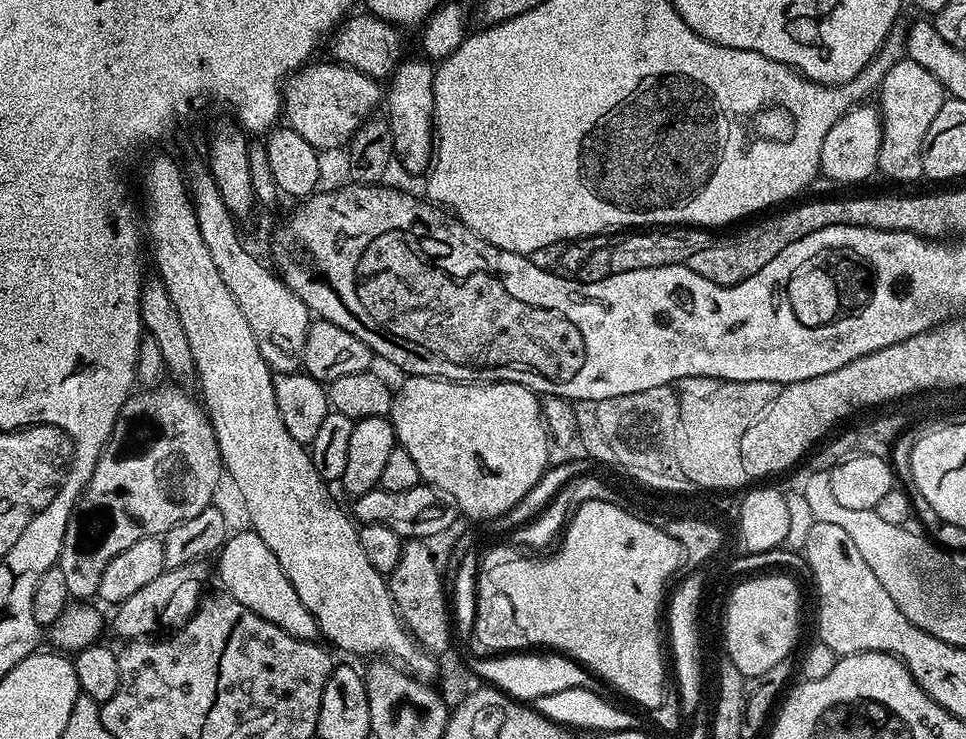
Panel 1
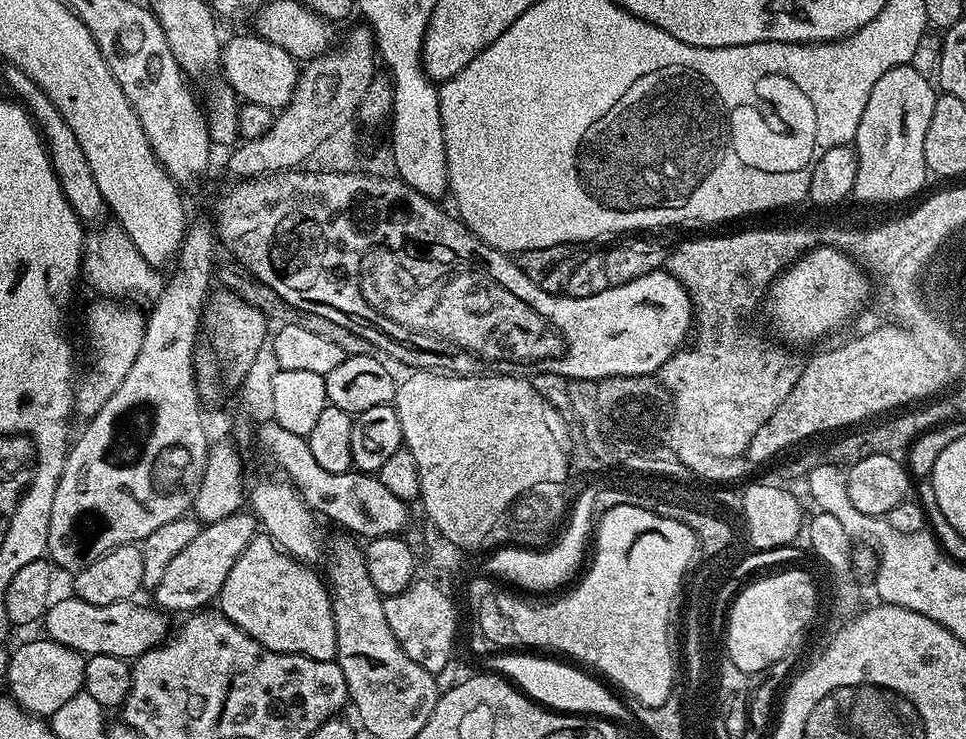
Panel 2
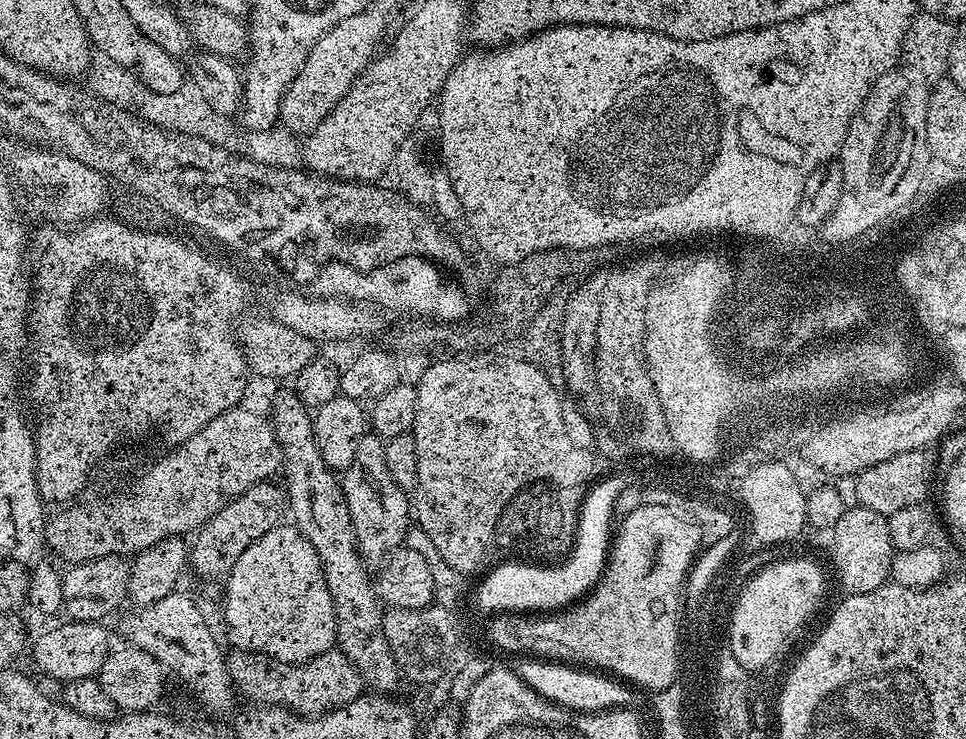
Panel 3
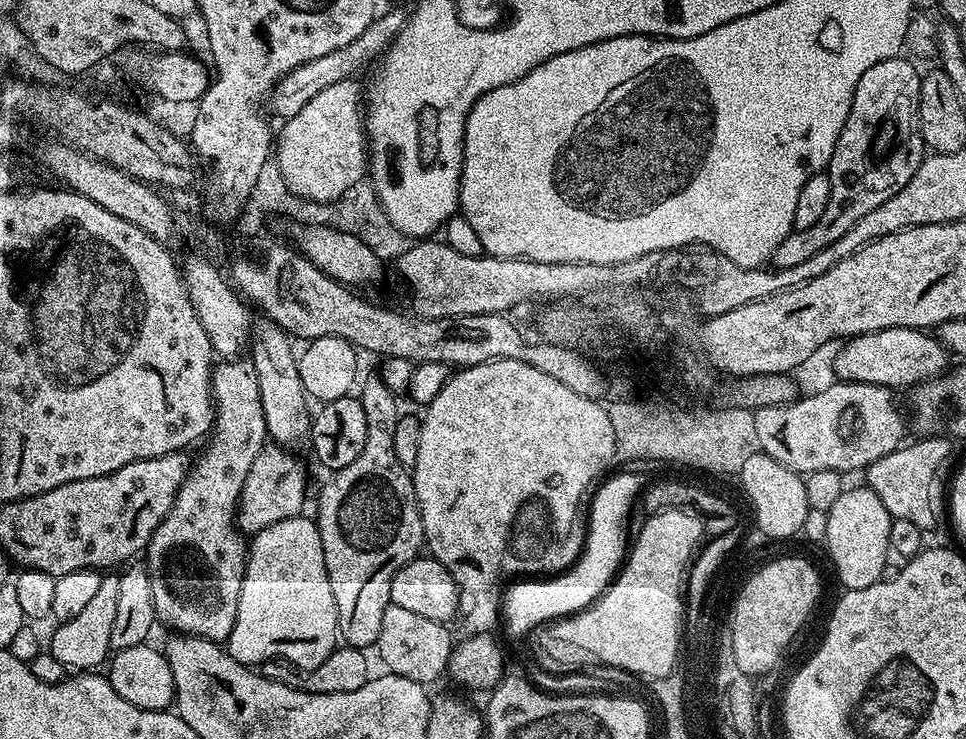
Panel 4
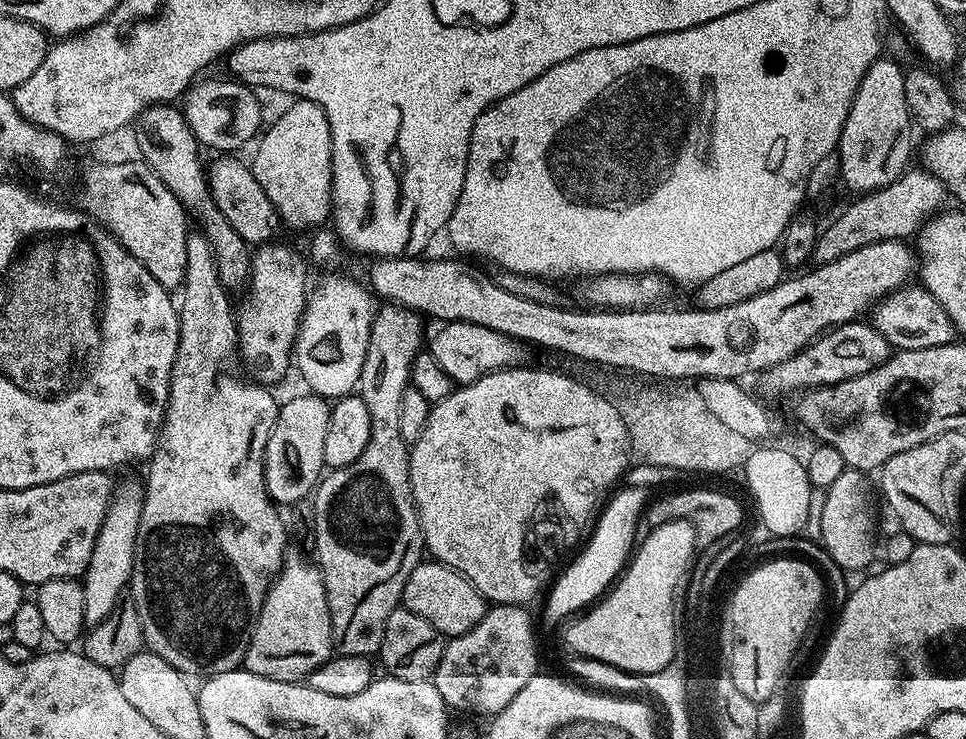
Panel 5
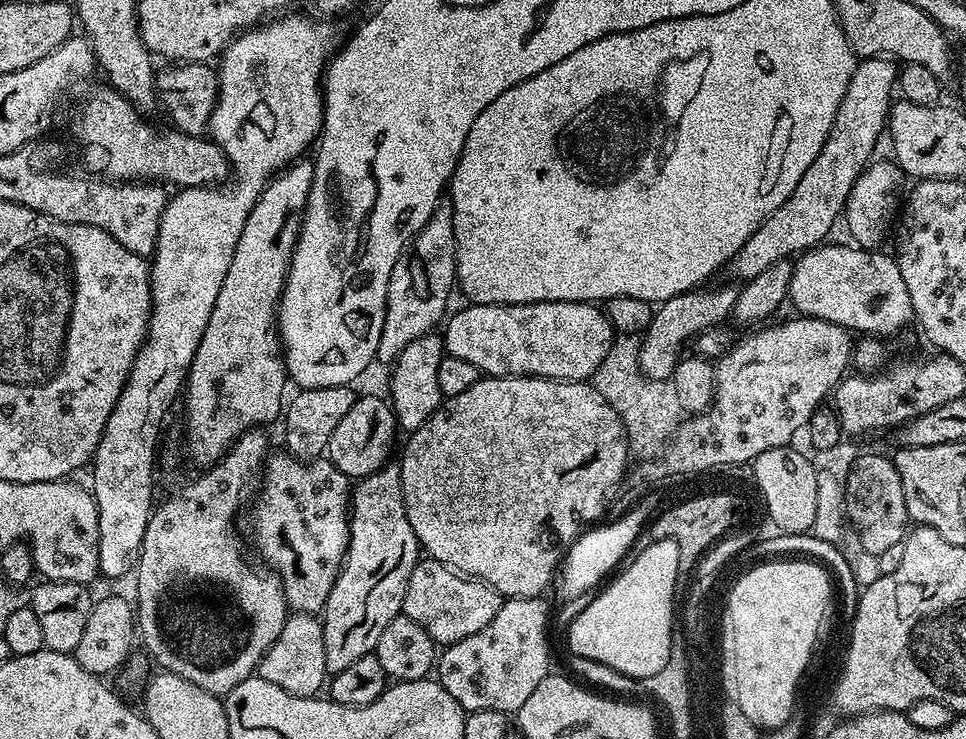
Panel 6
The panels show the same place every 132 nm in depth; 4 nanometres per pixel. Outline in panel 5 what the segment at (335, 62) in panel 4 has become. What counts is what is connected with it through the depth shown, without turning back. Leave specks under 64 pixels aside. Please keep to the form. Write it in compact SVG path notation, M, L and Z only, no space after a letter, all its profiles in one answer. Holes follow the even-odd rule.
M227 78L228 80L204 79L197 79L182 97L182 111L186 122L194 134L197 145L203 146L205 149L207 149L206 147L213 148L216 154L239 153L239 148L246 147L248 143L249 147L257 139L262 128L262 123L260 124L260 104L256 101L255 94L252 93L255 91L249 85L242 84L235 78Z

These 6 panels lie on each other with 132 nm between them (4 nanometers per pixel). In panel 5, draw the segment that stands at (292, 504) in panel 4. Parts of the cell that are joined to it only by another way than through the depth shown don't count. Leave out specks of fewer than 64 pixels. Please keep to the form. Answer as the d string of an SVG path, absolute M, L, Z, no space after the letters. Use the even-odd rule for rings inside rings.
M307 395L292 396L280 404L280 413L266 442L264 481L268 497L280 506L296 504L304 495L307 497L320 483L326 468L326 426L330 424L332 404L323 396Z

